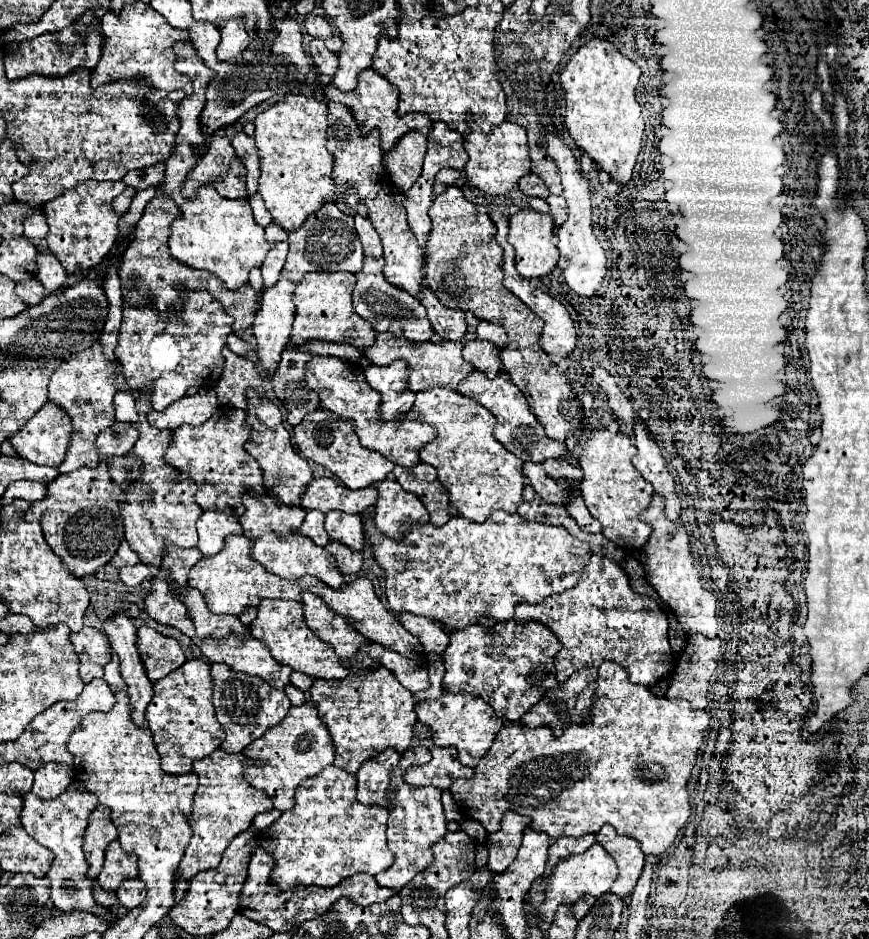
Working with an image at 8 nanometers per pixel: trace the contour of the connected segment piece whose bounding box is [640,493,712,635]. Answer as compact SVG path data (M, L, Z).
M656 493L652 497L650 505L646 507L646 511L642 511L640 519L652 527L650 539L642 547L642 553L646 557L646 579L648 579L648 583L660 595L664 605L678 617L678 623L682 625L682 631L686 635L702 633L702 607L694 617L692 601L696 601L696 605L704 605L704 593L708 593L708 597L712 597L712 595L710 595L710 589L706 587L706 583L698 581L698 577L702 579L702 573L700 573L700 569L696 569L696 561L694 561L692 549L690 549L688 531L682 529L680 523L674 523L666 517L664 503L660 501L660 495L656 495Z

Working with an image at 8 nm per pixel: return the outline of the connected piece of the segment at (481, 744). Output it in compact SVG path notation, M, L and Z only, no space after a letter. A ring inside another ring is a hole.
M444 691L440 699L424 699L414 705L418 721L432 729L432 743L438 747L454 745L458 749L458 759L462 765L476 767L478 761L488 753L496 733L502 729L504 719L486 705L486 701L470 697L468 693L448 693Z

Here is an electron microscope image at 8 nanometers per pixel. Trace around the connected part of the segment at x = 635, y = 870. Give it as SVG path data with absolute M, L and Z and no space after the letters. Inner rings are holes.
M604 825L596 833L596 843L602 845L614 857L620 871L616 881L612 883L612 893L618 897L630 895L644 867L644 853L640 849L640 843L632 837L618 837L612 825Z

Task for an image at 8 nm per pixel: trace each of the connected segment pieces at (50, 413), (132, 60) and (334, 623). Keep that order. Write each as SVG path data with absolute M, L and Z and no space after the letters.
M48 401L12 439L12 447L16 449L16 453L26 459L26 461L32 461L36 465L48 465L48 467L58 467L62 461L64 461L64 455L68 451L68 445L70 445L70 437L72 437L72 421L70 417L66 415L66 411Z
M140 1L122 7L120 13L108 11L100 23L106 39L102 45L102 57L90 75L90 85L98 87L110 81L136 79L142 81L146 87L164 89L164 91L184 89L190 95L192 91L190 79L174 69L174 61L176 61L174 43L188 43L190 33L184 33L182 29L168 25L168 21L158 11L154 11L150 5Z
M306 591L302 593L302 603L304 619L310 625L310 629L322 641L330 643L340 659L352 659L358 653L358 647L368 643L368 639L358 635L358 631L350 627L342 615L330 611L322 597Z

